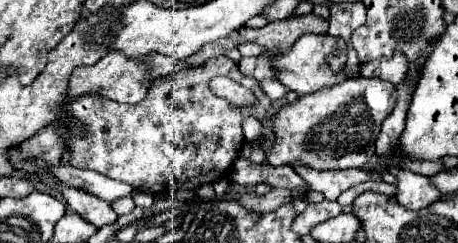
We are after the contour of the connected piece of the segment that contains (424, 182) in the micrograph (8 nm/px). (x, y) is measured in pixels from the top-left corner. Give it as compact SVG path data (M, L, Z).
M400 169L396 179L398 179L396 199L402 207L406 207L410 211L420 211L442 197L442 193L438 193L438 189L432 185L430 177L426 177L426 175L418 175L408 169Z

